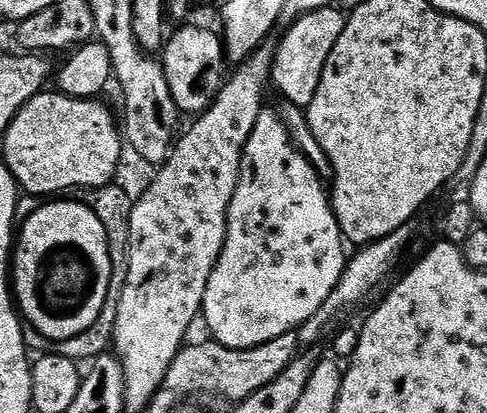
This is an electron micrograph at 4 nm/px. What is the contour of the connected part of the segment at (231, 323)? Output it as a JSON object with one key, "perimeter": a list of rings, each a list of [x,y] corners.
{"perimeter":[[[262,111],[257,117],[257,122],[247,139],[247,143],[241,149],[241,170],[239,171],[239,179],[233,192],[233,198],[229,204],[225,242],[209,276],[209,282],[205,288],[203,303],[201,304],[203,321],[205,317],[205,325],[209,328],[208,336],[219,342],[223,347],[228,349],[250,349],[256,345],[267,343],[287,331],[297,330],[304,321],[311,319],[319,311],[319,307],[323,307],[323,303],[339,283],[339,279],[345,270],[347,260],[345,248],[347,248],[347,245],[342,238],[337,216],[333,213],[330,194],[327,192],[326,186],[325,189],[321,186],[321,181],[317,177],[320,177],[318,170],[314,169],[307,158],[297,150],[297,146],[293,144],[289,137],[289,130],[285,128],[284,120],[280,116],[276,117],[275,114],[269,113],[269,111]]]}

